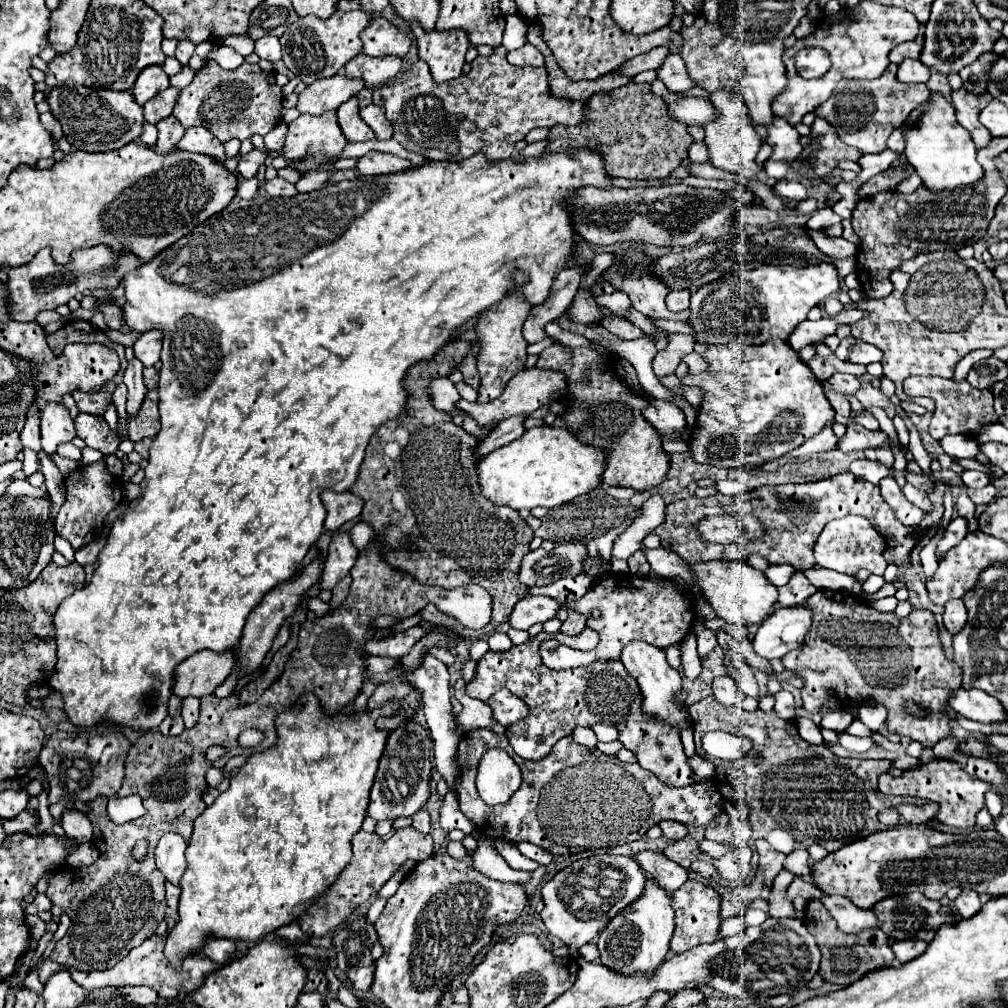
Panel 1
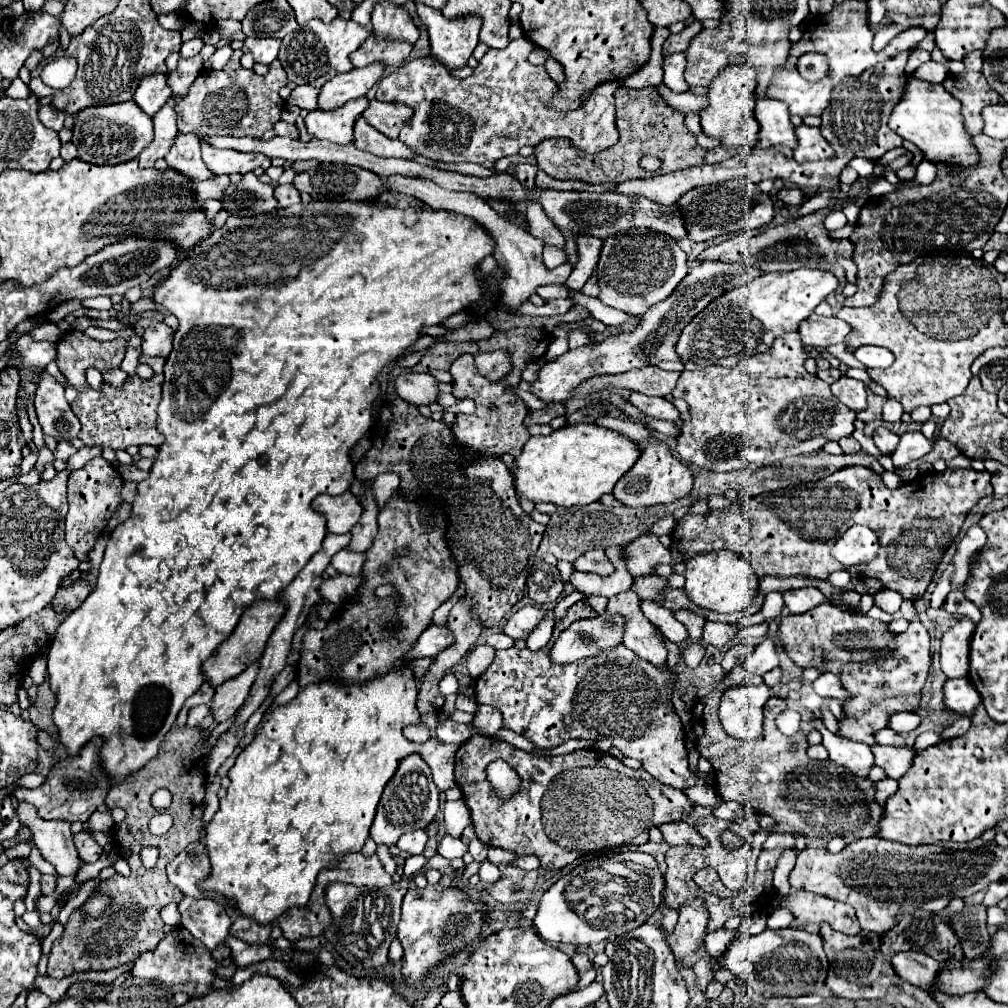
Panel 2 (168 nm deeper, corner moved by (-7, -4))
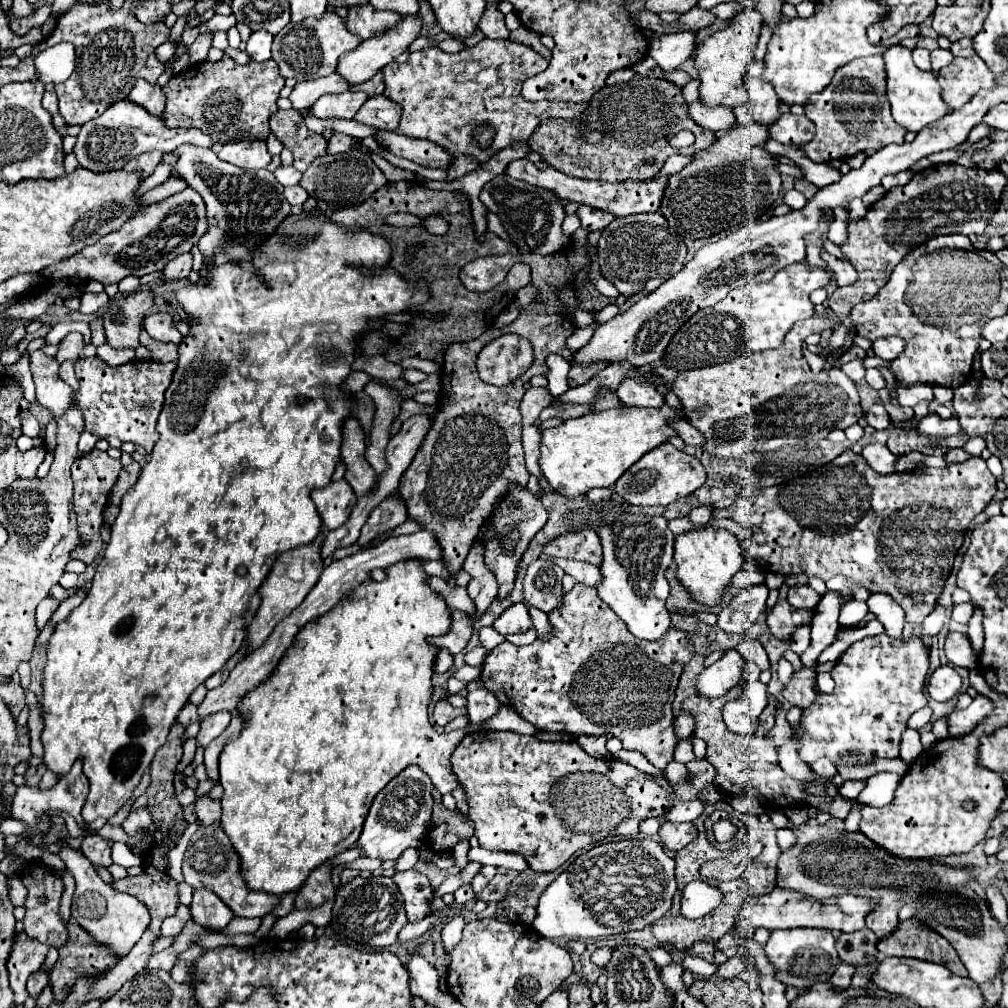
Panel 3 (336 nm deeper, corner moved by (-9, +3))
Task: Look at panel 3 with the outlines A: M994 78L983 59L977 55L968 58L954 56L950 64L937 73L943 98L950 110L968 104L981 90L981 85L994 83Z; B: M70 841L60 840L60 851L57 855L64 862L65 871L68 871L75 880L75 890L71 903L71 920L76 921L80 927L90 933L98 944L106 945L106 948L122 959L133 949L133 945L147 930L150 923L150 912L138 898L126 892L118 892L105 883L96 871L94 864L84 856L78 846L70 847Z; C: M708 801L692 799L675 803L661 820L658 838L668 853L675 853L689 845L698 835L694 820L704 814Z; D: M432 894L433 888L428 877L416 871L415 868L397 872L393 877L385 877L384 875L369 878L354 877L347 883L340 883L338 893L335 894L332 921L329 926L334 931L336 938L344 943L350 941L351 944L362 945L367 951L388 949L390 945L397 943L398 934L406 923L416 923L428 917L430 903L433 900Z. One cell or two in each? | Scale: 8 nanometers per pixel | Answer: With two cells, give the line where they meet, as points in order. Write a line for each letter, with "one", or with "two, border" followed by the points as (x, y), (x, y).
A: one
B: one
C: two, border (663, 819), (678, 821), (693, 822)
D: two, border (393, 877), (393, 881), (401, 894), (405, 915), (409, 921)

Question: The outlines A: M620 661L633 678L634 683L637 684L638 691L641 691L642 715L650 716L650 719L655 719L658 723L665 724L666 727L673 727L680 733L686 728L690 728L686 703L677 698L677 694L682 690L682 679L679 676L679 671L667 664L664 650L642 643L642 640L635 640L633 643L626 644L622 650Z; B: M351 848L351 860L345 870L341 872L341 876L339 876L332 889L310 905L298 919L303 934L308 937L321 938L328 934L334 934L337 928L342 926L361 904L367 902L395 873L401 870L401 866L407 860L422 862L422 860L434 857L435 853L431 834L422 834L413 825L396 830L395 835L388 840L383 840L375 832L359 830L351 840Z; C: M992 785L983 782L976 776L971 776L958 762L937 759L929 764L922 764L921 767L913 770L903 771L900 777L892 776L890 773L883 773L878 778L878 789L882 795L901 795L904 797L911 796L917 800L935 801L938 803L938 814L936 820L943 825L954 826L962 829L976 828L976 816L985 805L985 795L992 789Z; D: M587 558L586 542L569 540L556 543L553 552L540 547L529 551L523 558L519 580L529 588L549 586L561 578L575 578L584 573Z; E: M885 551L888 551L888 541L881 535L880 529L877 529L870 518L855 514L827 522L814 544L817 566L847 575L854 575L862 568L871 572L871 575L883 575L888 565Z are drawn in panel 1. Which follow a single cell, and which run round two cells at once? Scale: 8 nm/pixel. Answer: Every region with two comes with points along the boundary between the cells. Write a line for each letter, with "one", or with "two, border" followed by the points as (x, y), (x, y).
A: one
B: one
C: one
D: one
E: one

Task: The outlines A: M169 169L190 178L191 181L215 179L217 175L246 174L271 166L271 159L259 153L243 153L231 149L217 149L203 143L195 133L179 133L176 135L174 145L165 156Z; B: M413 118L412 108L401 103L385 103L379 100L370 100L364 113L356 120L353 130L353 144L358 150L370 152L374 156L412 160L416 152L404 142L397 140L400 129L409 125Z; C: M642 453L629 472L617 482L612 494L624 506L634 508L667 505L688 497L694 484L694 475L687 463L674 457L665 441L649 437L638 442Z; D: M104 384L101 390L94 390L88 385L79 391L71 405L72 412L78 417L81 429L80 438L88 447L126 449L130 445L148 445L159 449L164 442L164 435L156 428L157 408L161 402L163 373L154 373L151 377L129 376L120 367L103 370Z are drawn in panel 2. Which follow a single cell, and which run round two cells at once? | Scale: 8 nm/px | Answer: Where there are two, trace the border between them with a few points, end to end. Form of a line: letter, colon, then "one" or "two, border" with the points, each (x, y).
A: two, border (202, 142), (200, 144), (201, 158), (206, 167), (215, 176)
B: two, border (361, 116), (376, 130), (396, 139)
C: one
D: two, border (129, 376), (119, 387), (106, 381), (104, 382)

